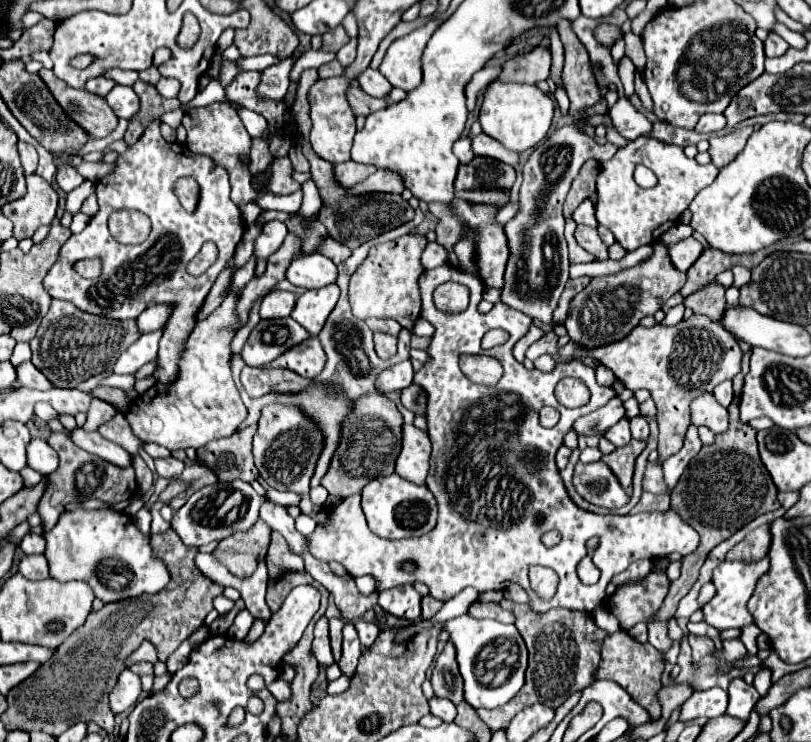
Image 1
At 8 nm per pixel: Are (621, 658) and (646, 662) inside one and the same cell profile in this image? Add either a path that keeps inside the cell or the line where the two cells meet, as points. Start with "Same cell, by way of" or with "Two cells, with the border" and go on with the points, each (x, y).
Same cell, by way of (631, 666)

